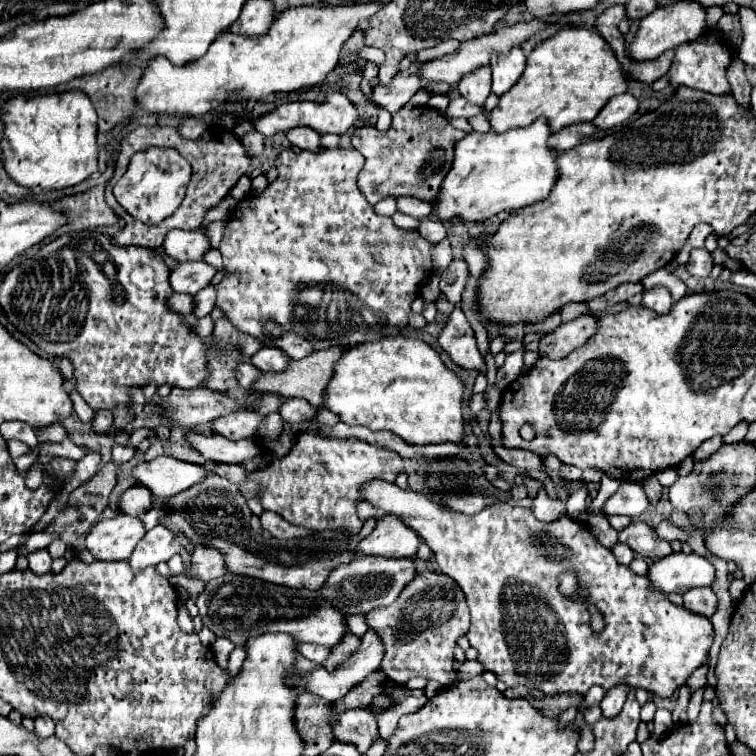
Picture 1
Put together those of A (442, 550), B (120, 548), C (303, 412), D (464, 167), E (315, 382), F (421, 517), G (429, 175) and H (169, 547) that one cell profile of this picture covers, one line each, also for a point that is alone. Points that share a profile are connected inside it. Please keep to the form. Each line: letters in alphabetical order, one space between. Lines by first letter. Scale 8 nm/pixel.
A F
B
C
D
E
G
H

